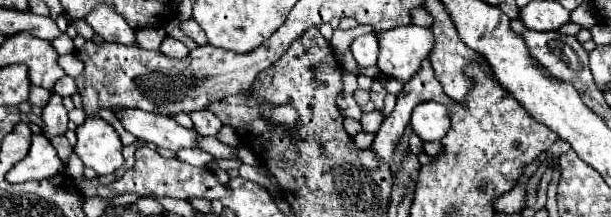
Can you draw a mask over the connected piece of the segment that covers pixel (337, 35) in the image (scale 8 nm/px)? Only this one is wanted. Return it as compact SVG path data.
M358 25L358 27L348 29L348 31L336 29L336 31L334 31L334 35L332 35L332 39L330 39L330 45L334 47L336 55L342 55L342 53L350 47L350 43L352 43L356 37L372 33L373 31L374 29L370 25Z

